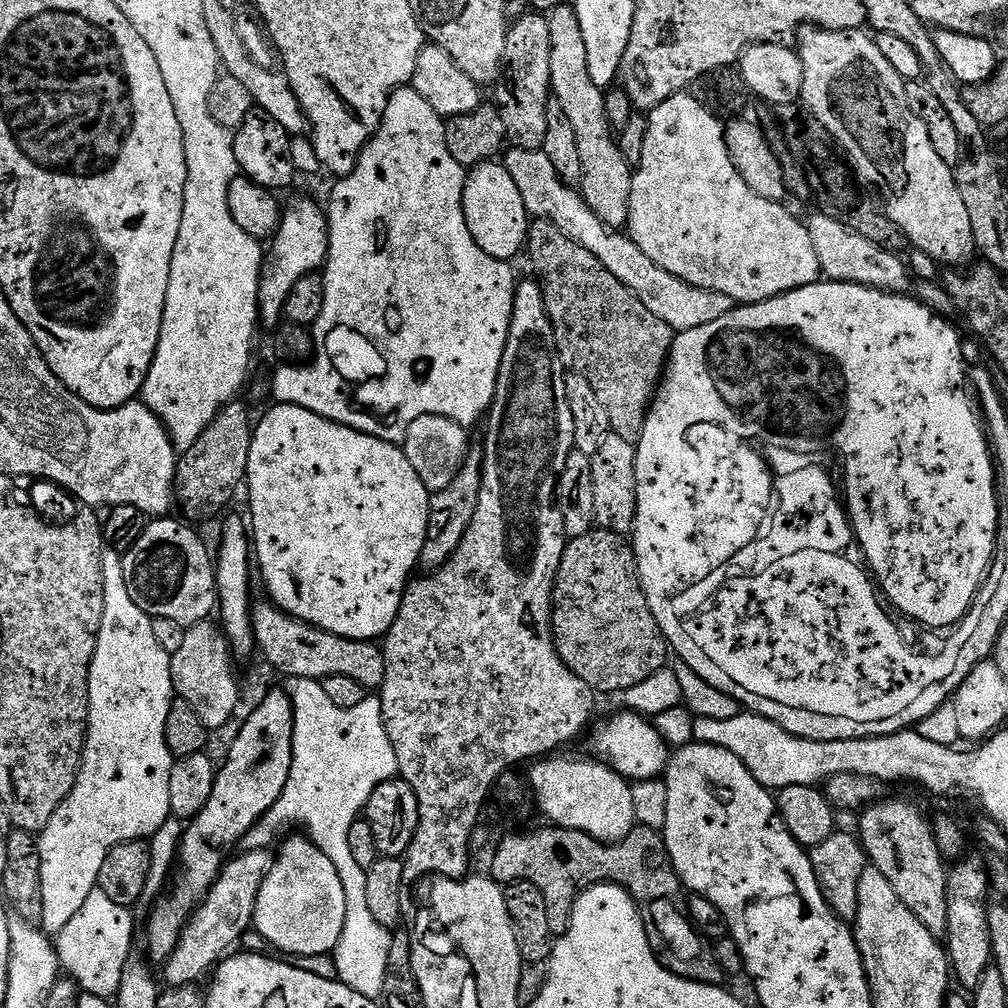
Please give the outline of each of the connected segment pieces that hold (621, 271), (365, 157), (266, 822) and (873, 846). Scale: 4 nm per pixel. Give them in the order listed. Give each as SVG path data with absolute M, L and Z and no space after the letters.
M512 146L507 149L508 157L502 160L506 170L510 170L510 178L514 178L514 186L518 186L518 194L522 194L522 202L526 202L529 217L538 220L548 220L566 238L578 242L590 250L602 266L614 274L622 286L626 286L650 310L650 314L662 318L673 333L679 334L686 330L698 330L698 326L706 326L722 318L722 314L730 314L734 302L726 294L718 294L714 290L706 290L670 274L670 270L662 270L654 258L646 258L640 247L632 241L631 236L615 228L607 228L586 206L583 196L571 183L565 182L554 170L550 158L536 146Z
M397 86L391 89L390 95L387 97L388 105L383 105L380 112L380 125L361 150L360 155L356 157L356 165L349 176L341 176L335 181L336 185L332 188L332 197L326 203L326 215L328 217L328 258L324 261L322 275L324 278L324 301L322 302L322 314L318 314L314 327L311 329L314 341L314 359L313 364L305 363L303 366L280 366L276 373L272 376L272 392L275 398L282 404L293 404L294 406L302 406L306 410L310 410L314 414L318 414L322 418L332 420L335 424L344 424L348 428L353 428L359 432L370 434L379 440L385 440L391 444L400 446L404 443L404 435L410 426L410 422L414 422L414 418L422 418L423 416L441 416L442 418L450 418L454 422L465 426L471 426L484 411L492 404L492 399L496 396L496 379L500 376L500 368L504 364L504 347L508 341L508 327L512 321L512 307L516 301L516 285L518 276L512 273L512 264L507 260L499 260L498 258L490 258L490 254L486 254L486 250L482 250L482 246L478 246L478 242L474 242L474 238L470 234L470 230L466 226L466 214L464 213L464 182L466 179L466 169L454 158L454 154L450 154L450 146L446 146L446 134L449 129L446 127L445 117L437 114L434 106L430 106L430 102L426 102L426 98L422 98L422 94L418 94L418 90L414 90L410 86Z
M294 676L287 683L286 695L294 710L290 778L278 802L239 839L234 850L237 855L268 850L273 847L272 843L277 843L276 832L295 824L305 828L301 829L312 844L334 862L334 870L342 878L342 890L346 890L346 926L342 926L342 938L338 938L334 953L335 979L350 986L350 990L379 1001L388 973L392 932L376 921L370 910L370 901L366 899L366 870L354 862L354 853L350 850L350 826L367 809L370 794L382 782L397 775L396 755L386 734L382 702L379 695L369 694L358 706L342 710L330 702L319 680Z
M881 798L875 804L868 805L859 813L860 832L858 839L864 846L864 855L868 857L871 867L877 868L894 886L894 891L898 893L898 898L910 906L910 911L914 913L914 918L930 930L938 938L948 935L948 872L946 871L946 861L938 850L936 841L936 830L931 819L924 817L924 812L916 804L911 804L908 800L887 800Z

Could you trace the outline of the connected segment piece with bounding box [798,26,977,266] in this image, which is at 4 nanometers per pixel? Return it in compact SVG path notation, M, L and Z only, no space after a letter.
M804 26L799 29L800 45L798 51L800 54L800 62L804 77L802 78L802 97L803 107L814 114L814 118L818 118L818 122L822 122L822 126L826 126L826 130L830 130L830 134L836 139L836 143L840 145L847 161L852 166L853 173L858 177L861 176L868 184L873 184L880 191L880 196L884 199L882 203L883 211L902 230L905 241L909 245L912 244L920 252L925 252L932 260L937 260L940 264L950 264L946 266L964 266L971 256L977 255L976 243L974 242L974 234L970 230L970 213L966 211L966 205L962 202L962 194L956 185L956 174L953 165L942 162L942 158L938 158L938 150L934 150L934 142L930 142L930 134L924 125L924 117L919 112L910 110L910 106L906 102L906 94L904 86L906 81L898 74L898 70L894 70L894 66L890 66L890 62L886 62L886 57L882 55L882 50L878 50L875 39L867 31L864 30L830 30L829 28L817 28L815 26Z

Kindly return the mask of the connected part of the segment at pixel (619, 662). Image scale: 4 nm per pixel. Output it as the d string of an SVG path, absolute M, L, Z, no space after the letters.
M593 530L569 539L552 591L552 637L562 662L597 694L623 694L669 663L670 645L646 602L636 552L621 533Z

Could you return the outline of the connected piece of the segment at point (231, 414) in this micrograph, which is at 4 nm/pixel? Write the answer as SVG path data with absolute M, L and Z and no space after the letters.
M241 402L227 404L206 426L206 430L176 461L174 496L179 501L187 519L208 520L224 508L224 503L236 492L236 487L245 483L248 475L248 455L254 427L253 417L248 417L248 408Z

